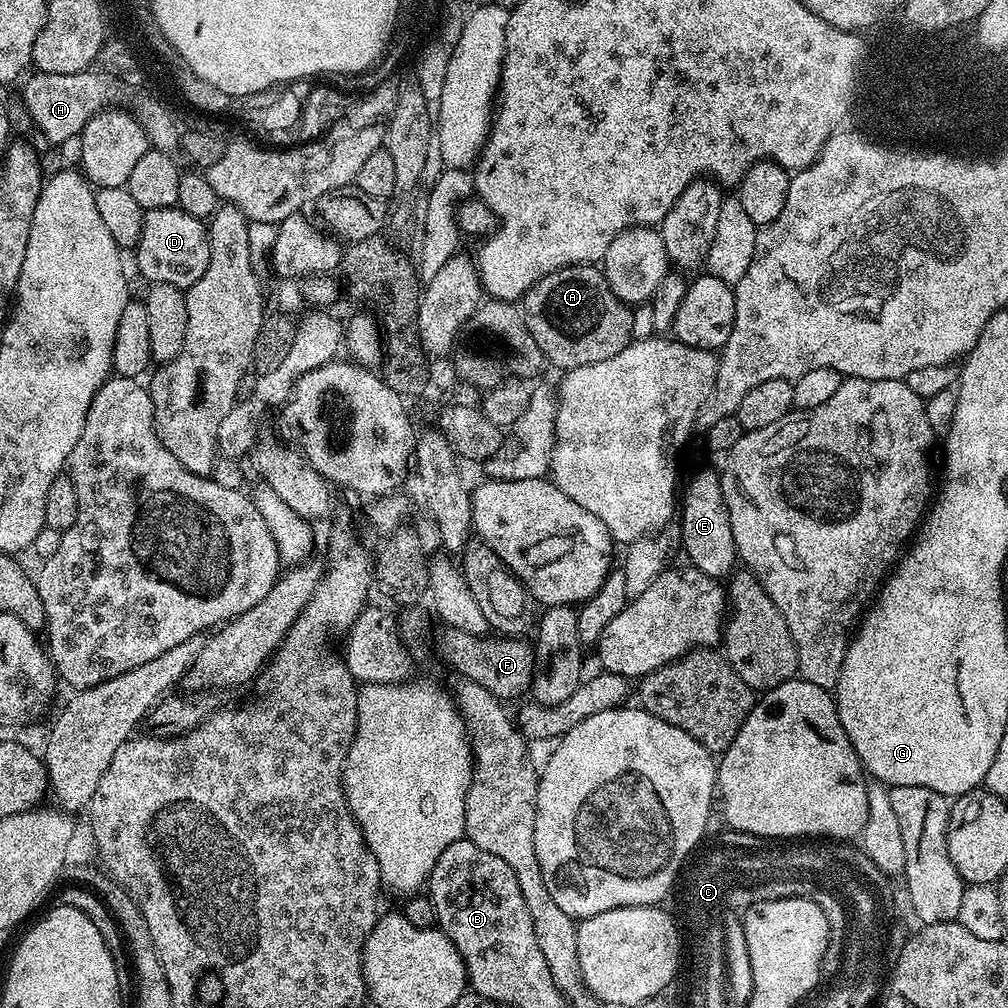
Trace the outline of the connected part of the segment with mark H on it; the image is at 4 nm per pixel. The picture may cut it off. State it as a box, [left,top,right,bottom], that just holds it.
[22,70,120,146]

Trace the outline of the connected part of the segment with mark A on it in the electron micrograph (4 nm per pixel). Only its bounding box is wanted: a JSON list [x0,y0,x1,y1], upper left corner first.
[522,264,634,370]

